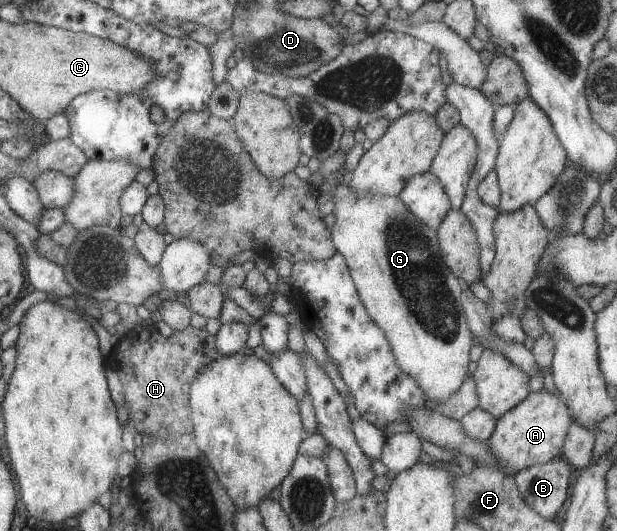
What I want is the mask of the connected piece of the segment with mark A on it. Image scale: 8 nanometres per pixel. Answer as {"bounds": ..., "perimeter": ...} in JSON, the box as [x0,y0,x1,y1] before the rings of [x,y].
{"bounds":[486,389,571,472],"perimeter":[[[541,389],[529,393],[524,400],[497,418],[493,433],[486,441],[493,457],[516,472],[561,457],[561,448],[571,422],[571,414],[564,400]]]}

